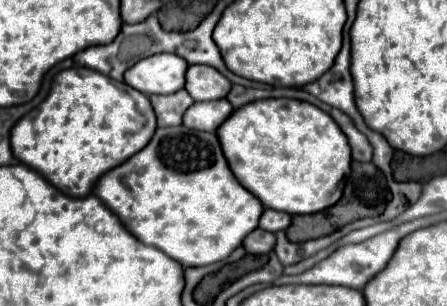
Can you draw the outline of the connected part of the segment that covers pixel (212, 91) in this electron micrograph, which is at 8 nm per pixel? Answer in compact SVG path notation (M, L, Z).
M189 66L185 90L195 102L225 98L231 90L231 82L211 66Z

